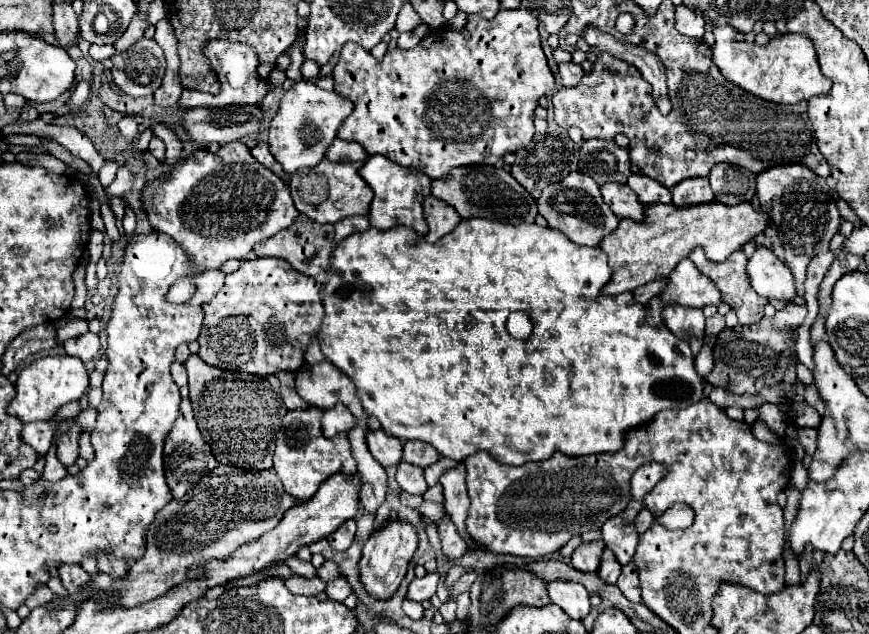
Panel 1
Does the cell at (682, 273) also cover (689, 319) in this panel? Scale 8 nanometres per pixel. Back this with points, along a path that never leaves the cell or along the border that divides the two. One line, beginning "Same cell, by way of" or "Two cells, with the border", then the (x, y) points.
Two cells, with the border (665, 327), (665, 321), (662, 317), (662, 313), (667, 306), (678, 304), (679, 306), (701, 309)

